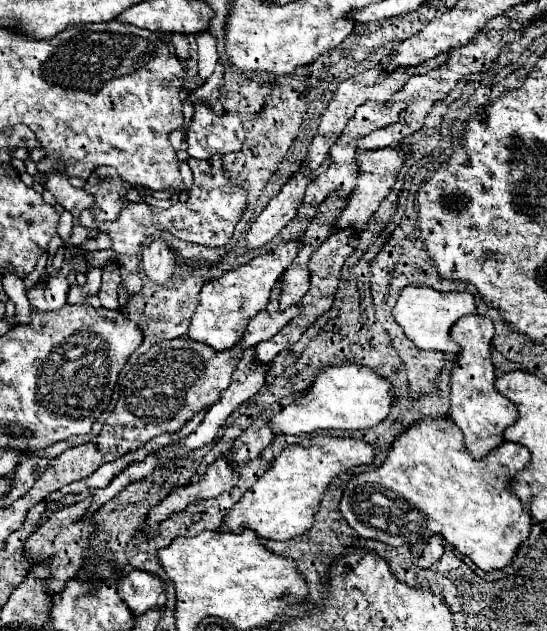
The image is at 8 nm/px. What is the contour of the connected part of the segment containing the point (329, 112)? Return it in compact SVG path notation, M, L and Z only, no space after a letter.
M440 54L440 56L428 60L428 62L424 62L424 64L420 64L420 66L396 68L394 72L384 72L382 68L372 68L372 70L366 70L366 72L358 74L358 76L352 76L352 78L340 82L340 86L338 86L338 90L336 90L332 102L328 104L328 108L326 108L322 120L320 120L320 128L318 128L318 134L314 136L314 140L312 140L312 146L310 146L310 150L308 150L308 158L302 162L300 168L302 168L304 172L312 172L312 170L316 170L316 168L326 160L326 156L328 156L332 144L336 144L336 140L340 138L340 132L344 130L344 124L348 124L348 120L354 116L354 112L356 112L356 108L358 108L360 104L370 102L370 100L388 102L390 96L392 96L394 92L398 92L400 88L404 88L404 84L408 82L410 76L428 74L430 70L434 70L434 68L438 68L438 66L442 66L442 64L446 64L446 60L448 60L448 54Z

